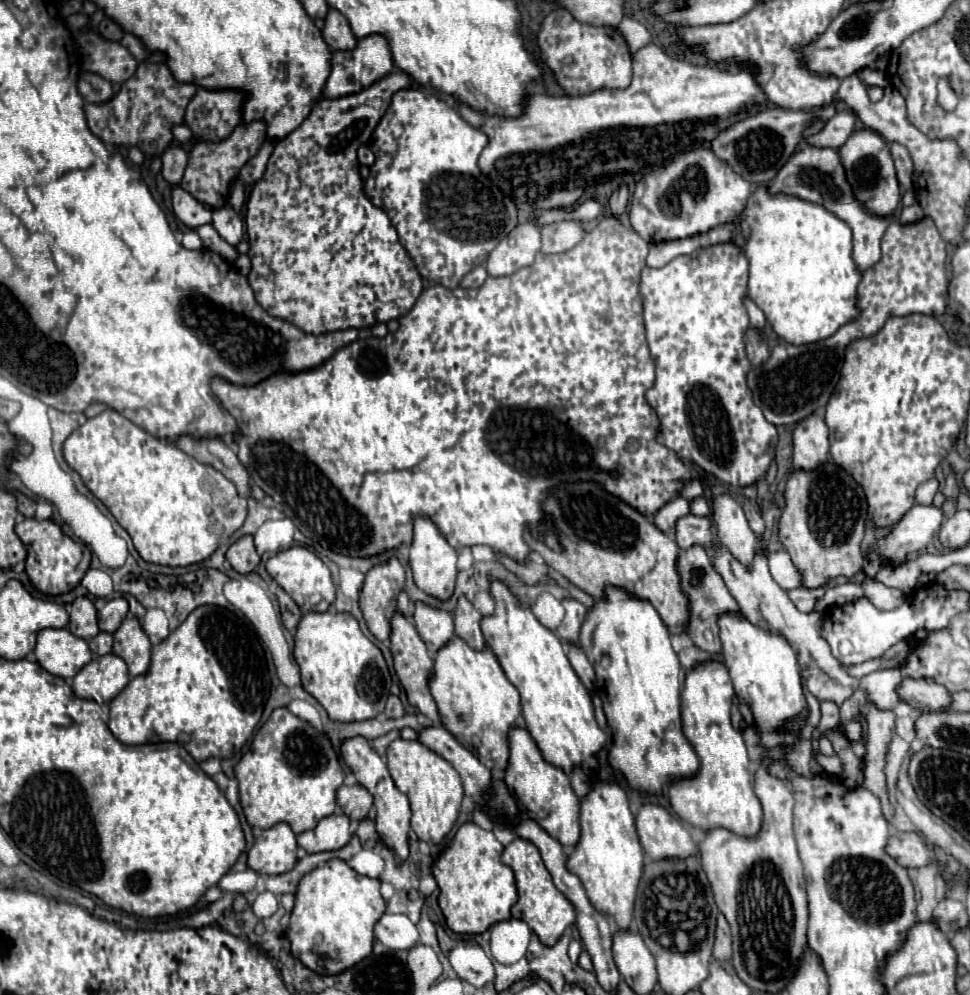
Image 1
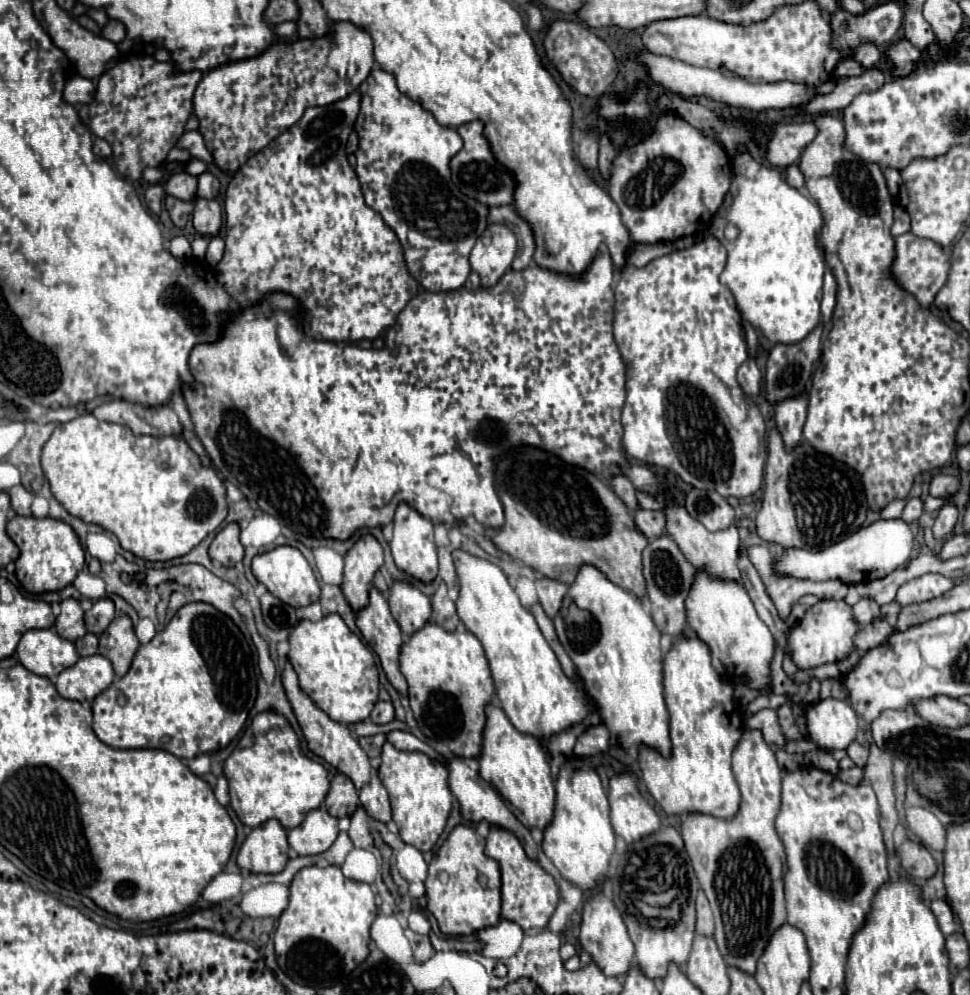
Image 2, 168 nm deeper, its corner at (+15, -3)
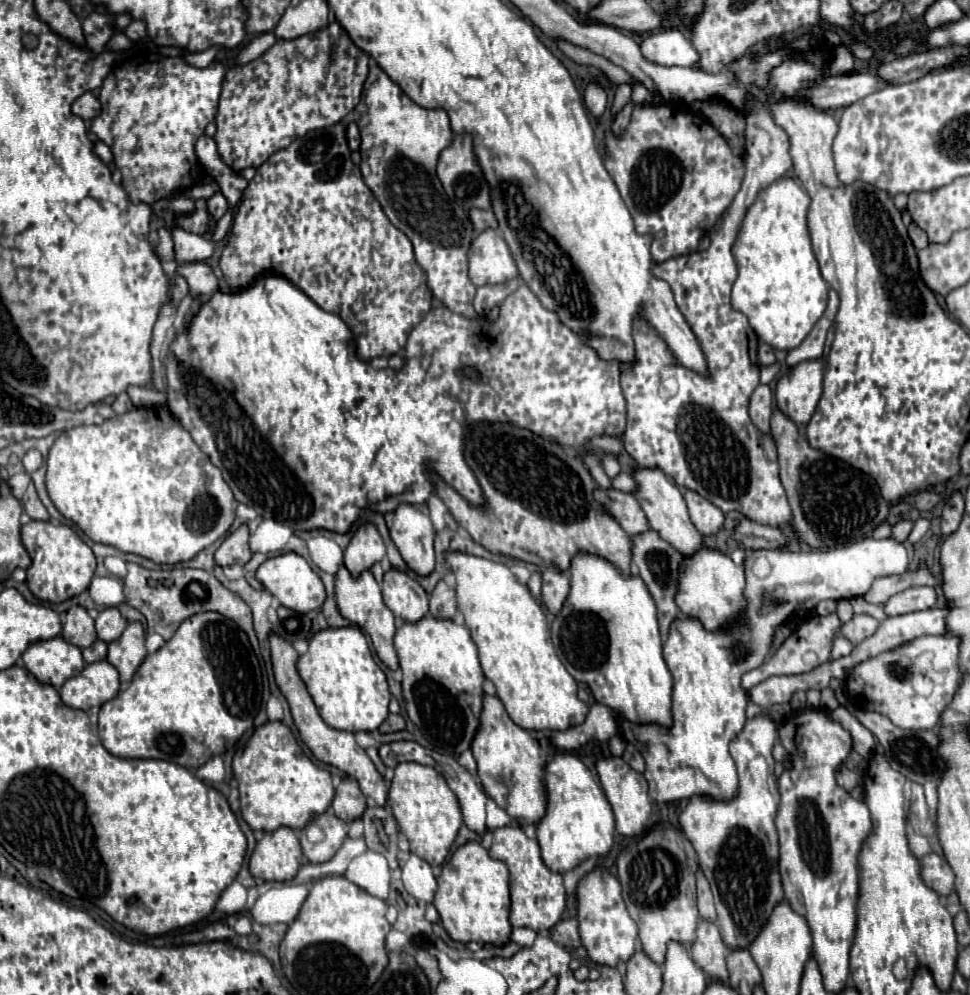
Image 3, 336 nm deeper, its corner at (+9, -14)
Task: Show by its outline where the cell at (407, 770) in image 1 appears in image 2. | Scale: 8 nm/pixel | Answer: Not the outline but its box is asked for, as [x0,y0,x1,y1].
[379,742,455,852]

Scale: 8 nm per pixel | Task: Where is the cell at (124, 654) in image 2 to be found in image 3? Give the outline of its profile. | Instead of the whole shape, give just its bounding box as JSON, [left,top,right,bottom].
[107,623,147,681]

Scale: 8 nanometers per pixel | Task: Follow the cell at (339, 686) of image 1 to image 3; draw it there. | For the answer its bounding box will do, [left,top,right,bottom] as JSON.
[297,627,389,733]

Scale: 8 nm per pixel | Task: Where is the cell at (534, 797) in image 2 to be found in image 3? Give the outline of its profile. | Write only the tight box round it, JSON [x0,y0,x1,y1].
[471,695,551,825]

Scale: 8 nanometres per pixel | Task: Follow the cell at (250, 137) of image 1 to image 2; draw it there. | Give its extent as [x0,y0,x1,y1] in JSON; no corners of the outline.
[165,172,197,200]

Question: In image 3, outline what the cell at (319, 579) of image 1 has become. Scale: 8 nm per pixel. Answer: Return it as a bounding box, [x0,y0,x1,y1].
[257,553,325,611]

